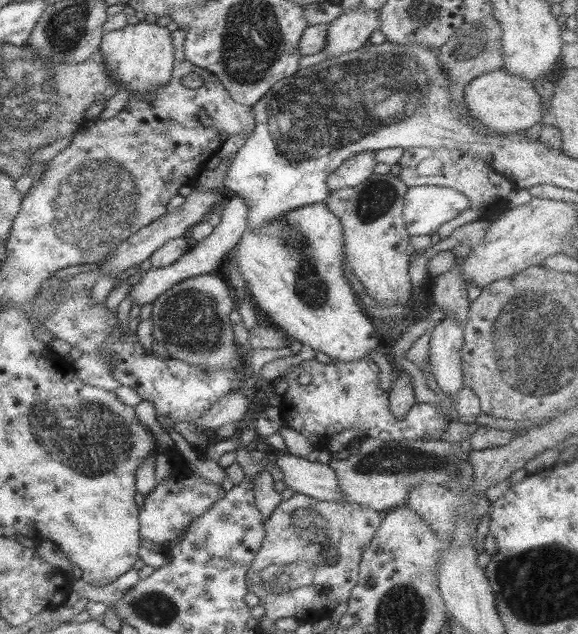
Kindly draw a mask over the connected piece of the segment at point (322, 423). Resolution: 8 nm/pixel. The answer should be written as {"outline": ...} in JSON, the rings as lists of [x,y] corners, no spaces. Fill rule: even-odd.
{"outline":[[[362,356],[356,358],[352,362],[344,362],[344,360],[332,360],[331,363],[322,364],[316,358],[308,359],[300,362],[298,366],[288,368],[284,372],[283,378],[288,381],[288,389],[286,393],[277,400],[280,411],[280,417],[285,425],[295,429],[304,434],[310,443],[326,443],[330,442],[336,434],[346,430],[350,426],[356,426],[362,430],[362,435],[368,436],[372,439],[377,439],[383,442],[402,441],[402,440],[422,440],[422,439],[441,439],[446,429],[446,419],[441,414],[438,414],[436,407],[428,403],[417,403],[411,410],[408,419],[396,419],[389,409],[389,393],[380,390],[379,385],[379,372],[378,364],[370,358],[370,356]],[[301,373],[310,373],[312,380],[307,385],[301,385],[298,381],[298,376]]]}

